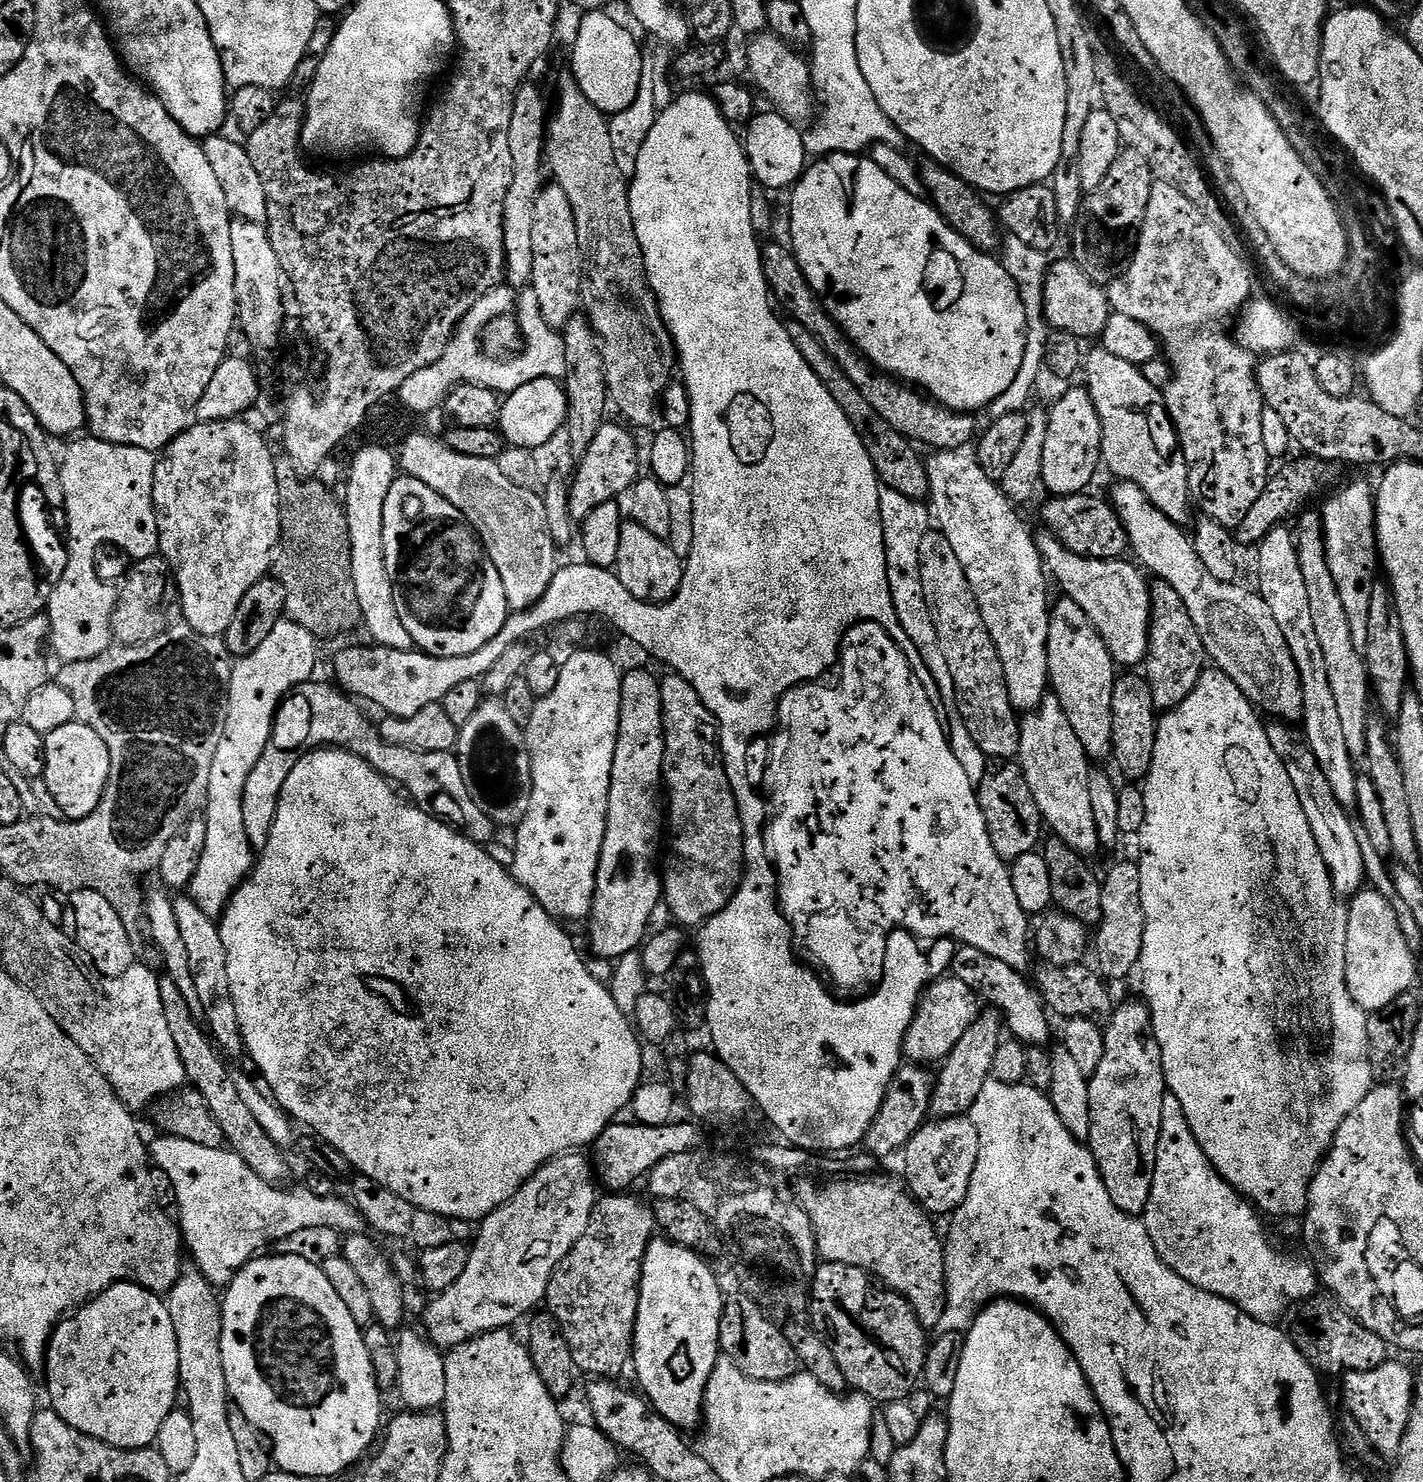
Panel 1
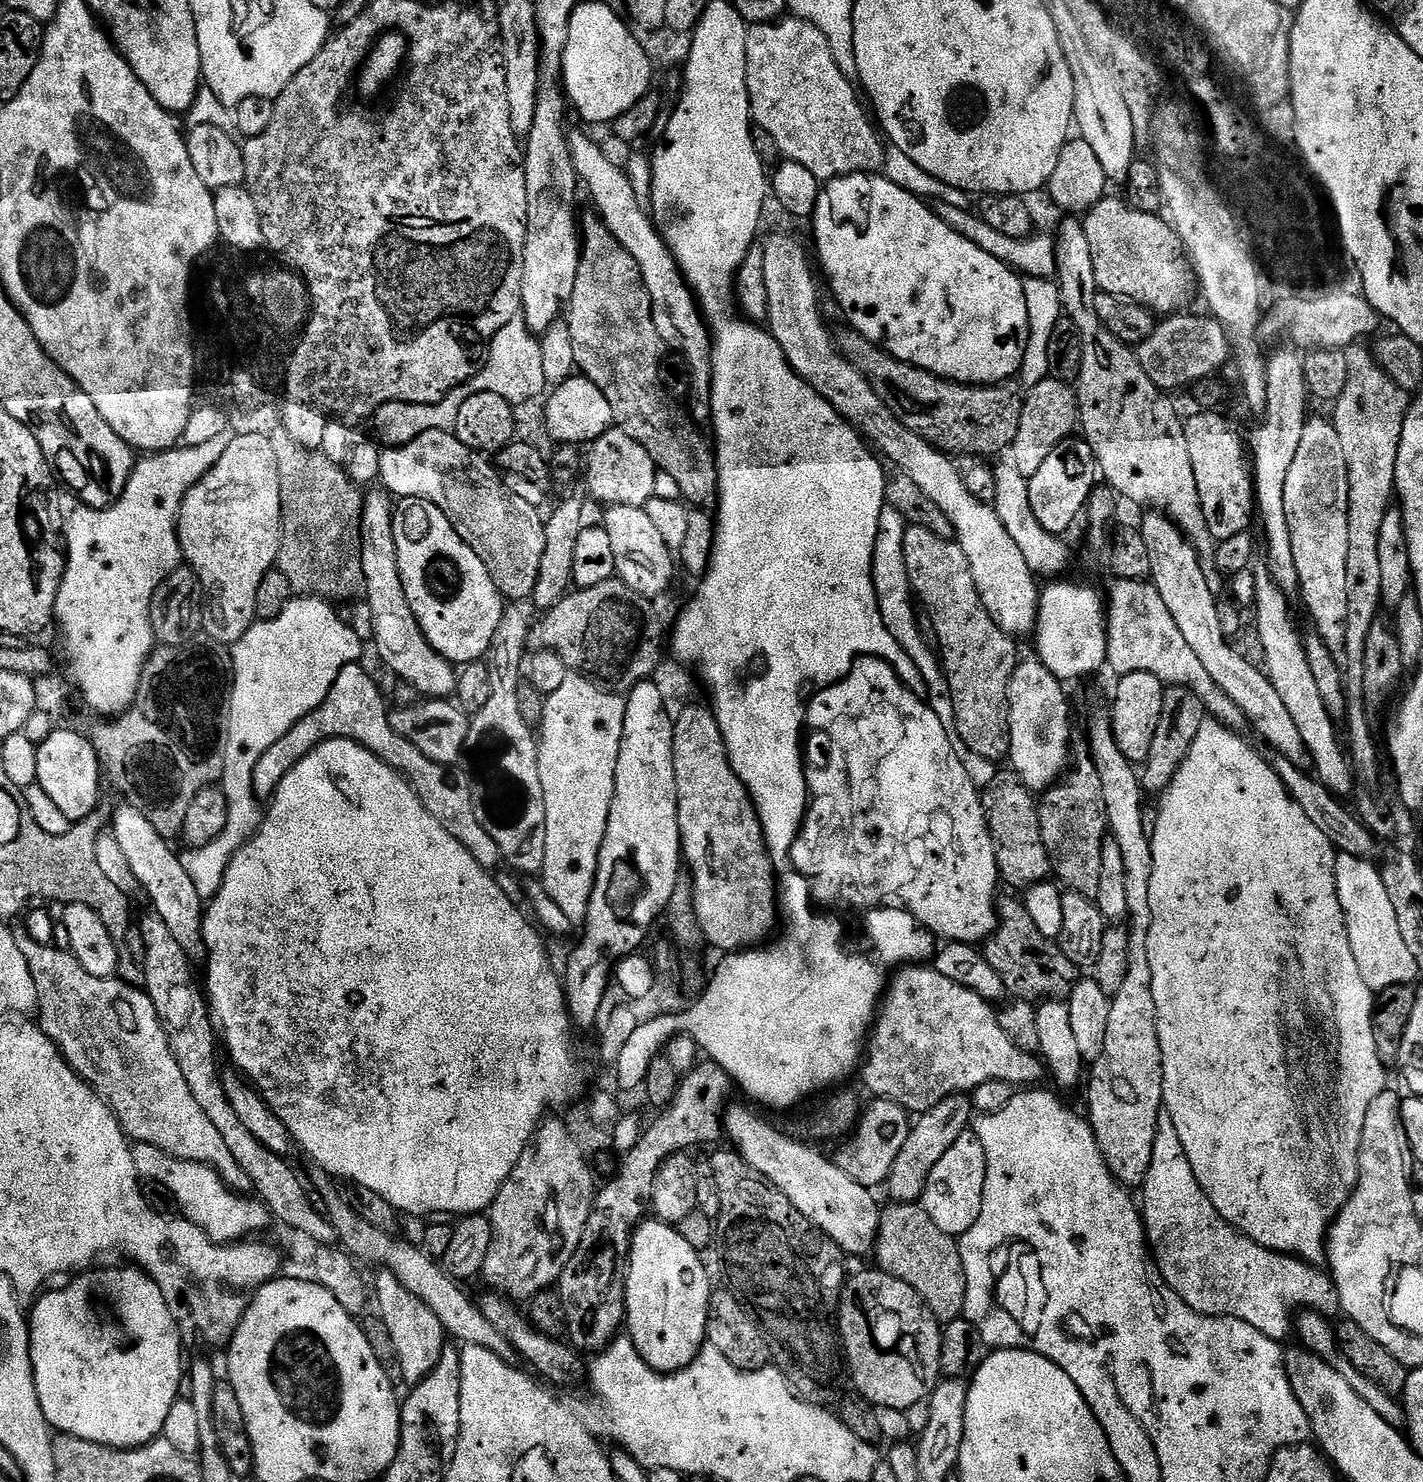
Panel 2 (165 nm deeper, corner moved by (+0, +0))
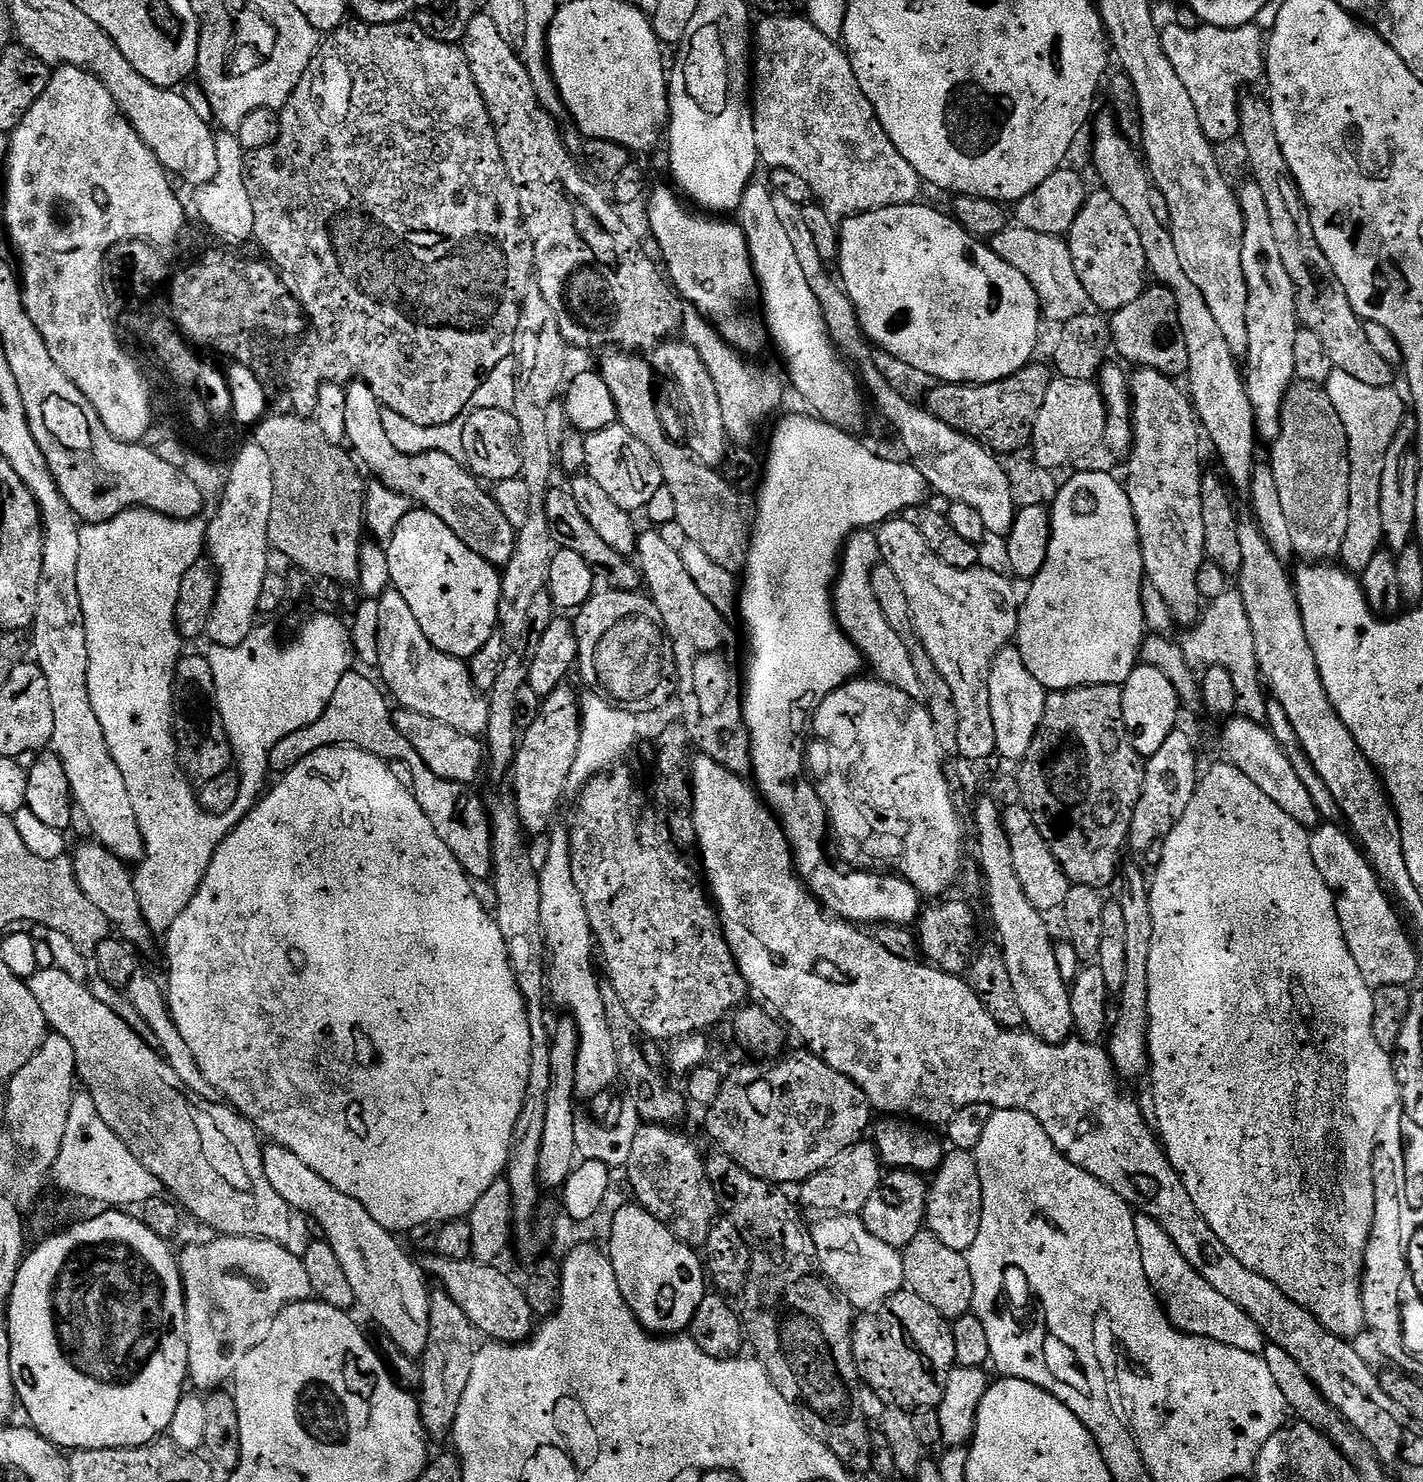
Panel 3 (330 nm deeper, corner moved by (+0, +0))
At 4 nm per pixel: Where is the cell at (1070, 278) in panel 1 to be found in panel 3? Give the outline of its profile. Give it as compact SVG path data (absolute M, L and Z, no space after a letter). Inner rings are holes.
M1148 286L1126 306L1111 313L1111 347L1136 368L1153 368L1163 376L1187 377L1190 357L1186 350L1186 334L1178 322L1178 306L1174 294L1163 286Z

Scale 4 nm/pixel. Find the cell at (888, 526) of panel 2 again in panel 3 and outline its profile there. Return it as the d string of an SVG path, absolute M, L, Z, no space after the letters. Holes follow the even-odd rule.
M857 530L848 538L844 546L836 583L834 585L834 607L836 620L845 634L851 638L854 647L861 657L873 668L875 679L885 684L896 684L900 672L909 682L915 681L912 652L908 648L909 641L900 637L887 622L878 599L874 596L871 586L871 574L876 565L881 563L880 547L876 532L872 530Z

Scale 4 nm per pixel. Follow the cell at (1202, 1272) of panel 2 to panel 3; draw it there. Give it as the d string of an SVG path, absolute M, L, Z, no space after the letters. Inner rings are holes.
M1143 1214L1136 1216L1138 1230L1138 1250L1142 1250L1142 1270L1146 1270L1146 1278L1160 1300L1160 1306L1168 1316L1168 1320L1180 1332L1187 1336L1210 1338L1214 1342L1222 1342L1226 1346L1234 1346L1234 1350L1246 1350L1255 1356L1261 1355L1265 1346L1262 1330L1258 1330L1258 1322L1242 1310L1242 1306L1234 1306L1230 1298L1218 1294L1186 1258L1178 1250L1178 1246L1162 1230L1154 1218Z

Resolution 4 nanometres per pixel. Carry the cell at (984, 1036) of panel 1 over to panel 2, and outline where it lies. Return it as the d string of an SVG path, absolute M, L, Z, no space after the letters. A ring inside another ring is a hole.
M964 1094L948 1096L929 1112L919 1113L917 1120L920 1121L911 1125L906 1142L902 1142L902 1150L898 1150L898 1158L894 1158L894 1166L886 1181L886 1189L897 1204L914 1204L923 1197L930 1170L938 1166L942 1154L946 1154L946 1150L950 1150L950 1146L958 1142L961 1134L969 1131L974 1120L973 1104Z

